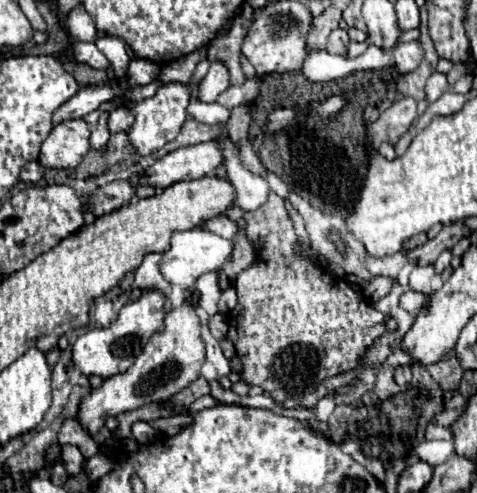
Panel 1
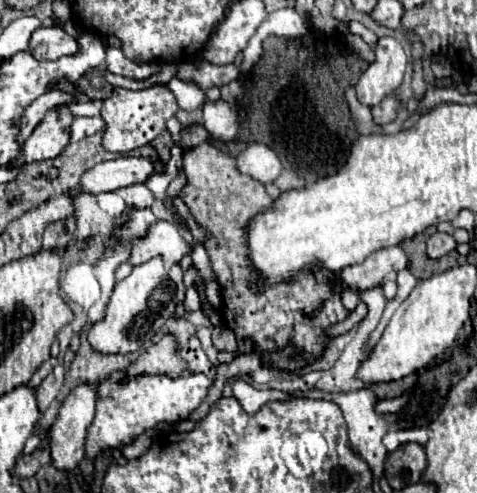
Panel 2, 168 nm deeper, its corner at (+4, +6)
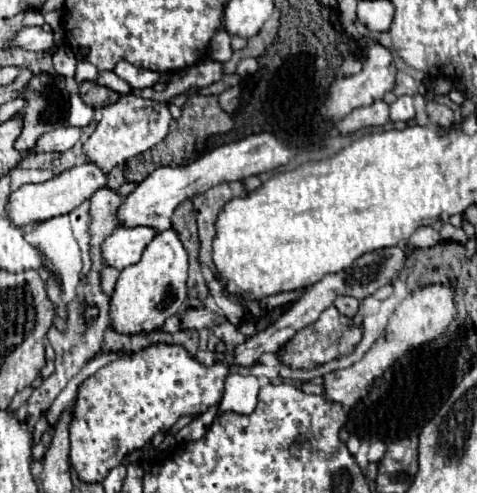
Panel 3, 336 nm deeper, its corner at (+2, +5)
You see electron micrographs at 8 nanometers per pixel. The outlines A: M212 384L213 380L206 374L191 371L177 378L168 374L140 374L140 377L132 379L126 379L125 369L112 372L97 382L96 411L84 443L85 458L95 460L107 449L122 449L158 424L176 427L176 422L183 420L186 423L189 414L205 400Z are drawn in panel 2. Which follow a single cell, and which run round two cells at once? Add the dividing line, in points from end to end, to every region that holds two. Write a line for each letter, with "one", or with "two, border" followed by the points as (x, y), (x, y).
A: one

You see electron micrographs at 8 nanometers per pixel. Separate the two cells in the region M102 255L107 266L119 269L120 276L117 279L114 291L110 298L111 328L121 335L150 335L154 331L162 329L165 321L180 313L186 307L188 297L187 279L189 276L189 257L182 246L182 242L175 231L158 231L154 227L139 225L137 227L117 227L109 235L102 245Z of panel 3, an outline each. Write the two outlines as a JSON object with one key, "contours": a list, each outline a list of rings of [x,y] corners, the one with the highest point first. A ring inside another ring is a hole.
{"contours":[[[[117,227],[102,245],[102,255],[107,266],[122,272],[142,259],[142,253],[161,231],[154,227]]],[[[175,229],[158,233],[142,253],[142,259],[120,272],[114,291],[109,297],[111,328],[116,333],[129,336],[150,335],[154,331],[162,329],[165,321],[176,313],[180,313],[186,307],[186,301],[190,301],[187,288],[188,276],[189,257]]]]}

